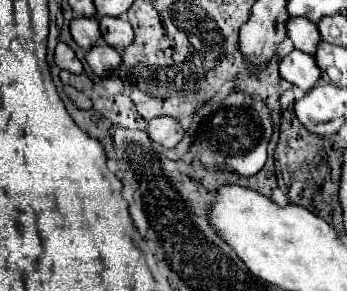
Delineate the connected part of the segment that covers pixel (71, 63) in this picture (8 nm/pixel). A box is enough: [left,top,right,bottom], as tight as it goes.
[56,44,84,74]

